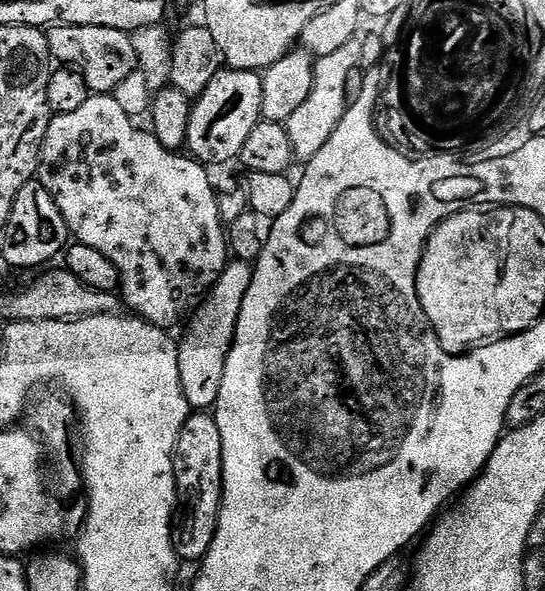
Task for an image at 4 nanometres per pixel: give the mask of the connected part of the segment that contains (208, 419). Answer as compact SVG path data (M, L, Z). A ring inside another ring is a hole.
M193 411L178 434L172 455L176 479L176 514L172 518L172 541L181 561L203 561L214 542L220 521L220 503L224 497L222 434L218 434L215 415Z

